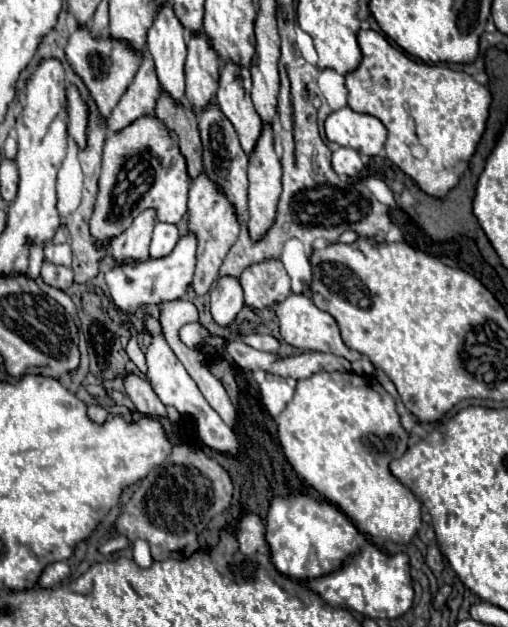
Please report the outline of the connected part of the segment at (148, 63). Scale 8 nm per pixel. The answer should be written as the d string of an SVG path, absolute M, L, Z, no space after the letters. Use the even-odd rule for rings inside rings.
M146 54L142 58L142 64L132 84L128 86L128 90L124 92L116 108L110 112L108 128L112 132L118 132L118 128L124 128L126 124L130 124L130 120L136 120L138 116L144 116L146 112L154 112L158 94L160 94L160 82L156 78L154 60Z

